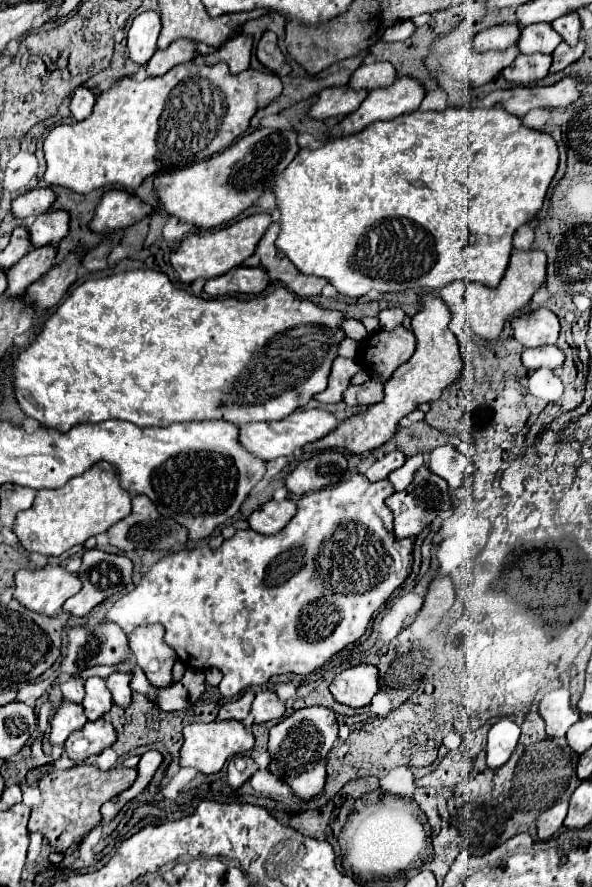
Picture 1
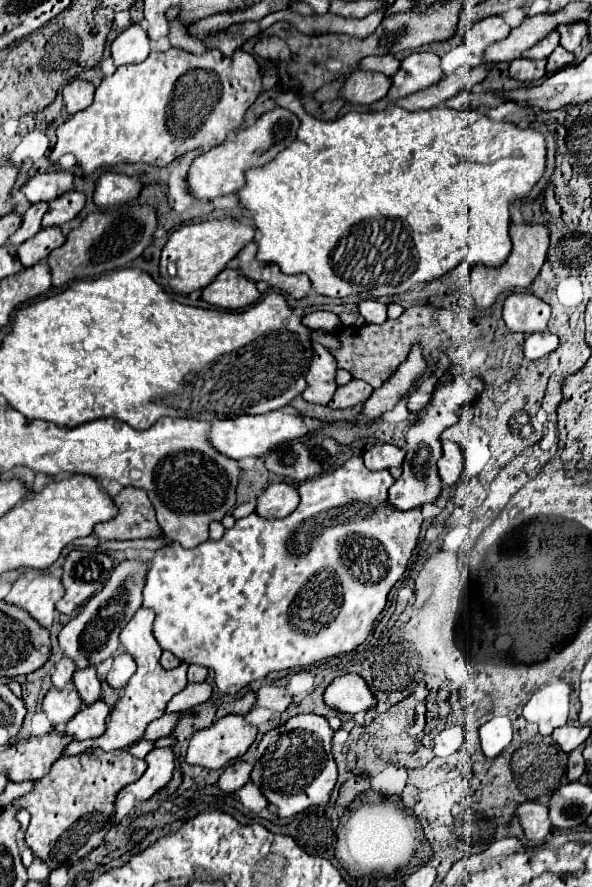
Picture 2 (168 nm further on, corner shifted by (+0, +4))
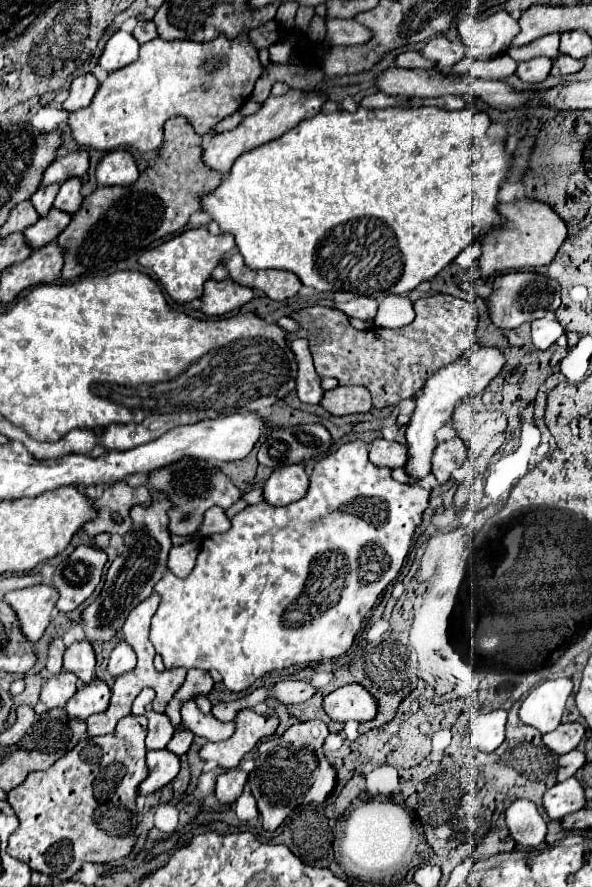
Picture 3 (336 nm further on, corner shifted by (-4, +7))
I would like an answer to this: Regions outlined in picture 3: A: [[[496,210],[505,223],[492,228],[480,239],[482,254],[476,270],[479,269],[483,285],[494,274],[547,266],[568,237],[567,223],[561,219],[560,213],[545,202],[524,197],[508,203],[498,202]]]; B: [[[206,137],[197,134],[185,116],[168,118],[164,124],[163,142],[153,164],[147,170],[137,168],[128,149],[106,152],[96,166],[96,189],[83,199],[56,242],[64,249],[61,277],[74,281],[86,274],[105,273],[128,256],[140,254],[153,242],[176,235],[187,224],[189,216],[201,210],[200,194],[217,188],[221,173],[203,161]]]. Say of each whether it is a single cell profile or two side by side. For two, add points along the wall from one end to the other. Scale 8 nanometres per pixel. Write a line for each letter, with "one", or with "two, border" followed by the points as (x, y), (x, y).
A: one
B: two, border (141, 168), (139, 175), (131, 183), (96, 186)

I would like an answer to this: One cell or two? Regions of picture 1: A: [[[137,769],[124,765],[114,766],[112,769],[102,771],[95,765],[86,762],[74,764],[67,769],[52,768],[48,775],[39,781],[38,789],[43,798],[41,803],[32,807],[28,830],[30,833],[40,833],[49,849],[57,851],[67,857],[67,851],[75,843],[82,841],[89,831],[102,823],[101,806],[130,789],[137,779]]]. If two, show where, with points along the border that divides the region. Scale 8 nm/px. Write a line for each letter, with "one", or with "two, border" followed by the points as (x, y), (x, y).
A: one

